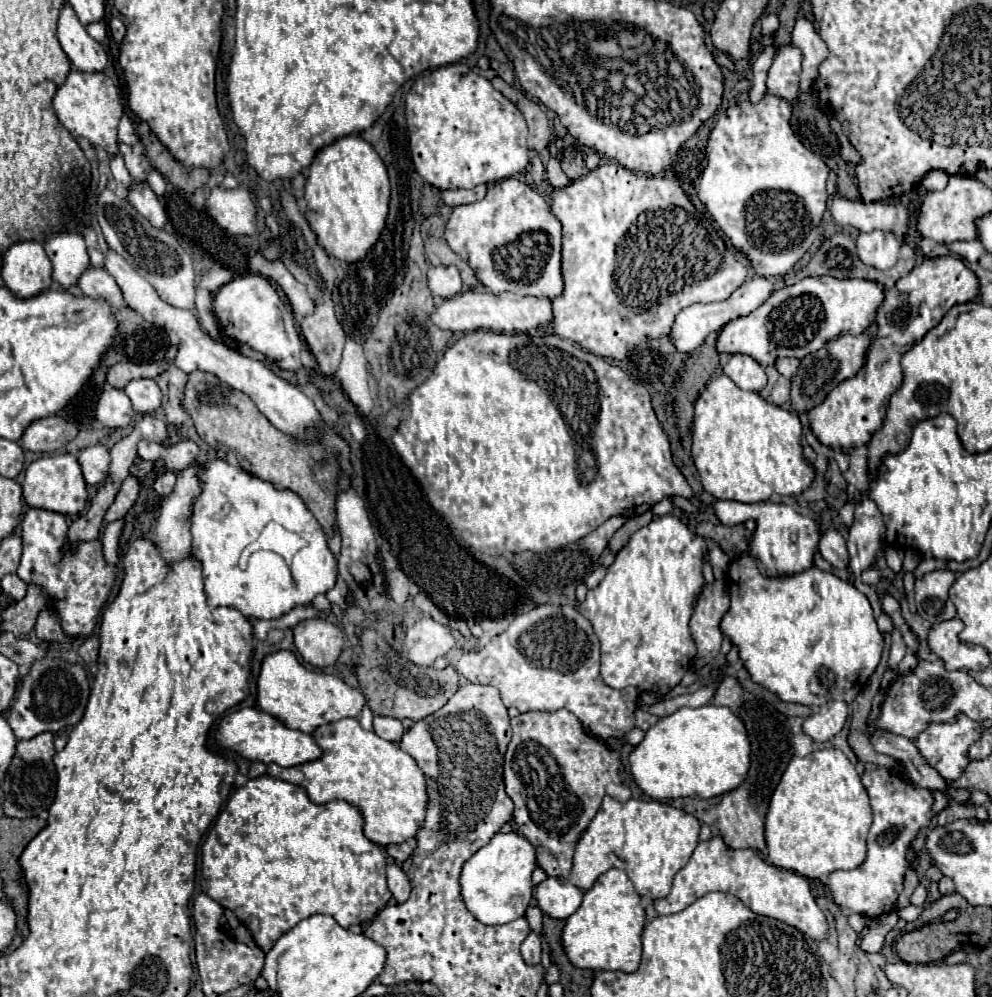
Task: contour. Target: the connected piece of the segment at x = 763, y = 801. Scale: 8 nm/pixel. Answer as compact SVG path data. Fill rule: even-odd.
M725 676L715 692L713 704L731 708L731 712L735 712L735 716L739 716L743 720L749 740L751 740L749 776L737 790L733 790L725 796L717 796L717 798L709 798L709 800L679 798L679 800L673 800L671 806L691 812L699 822L703 822L711 828L719 828L719 834L729 848L735 848L735 850L751 848L755 852L763 852L765 850L767 808L769 808L771 796L773 796L789 760L793 758L793 734L789 730L787 716L777 714L777 710L773 706L769 706L767 702L763 702L761 698L743 698L743 696L749 696L749 694L743 692L743 688L739 686L739 680L735 676Z

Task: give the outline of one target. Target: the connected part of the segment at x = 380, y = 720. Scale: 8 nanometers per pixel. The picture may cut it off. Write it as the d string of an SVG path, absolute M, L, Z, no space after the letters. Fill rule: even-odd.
M375 716L373 718L373 730L377 736L381 736L383 740L389 740L389 742L399 742L405 728L399 720L395 718L387 718L387 716Z

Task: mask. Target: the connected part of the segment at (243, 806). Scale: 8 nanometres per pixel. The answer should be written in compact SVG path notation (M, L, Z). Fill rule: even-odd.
M263 774L259 778L251 778L245 786L241 786L233 792L233 796L229 798L227 806L219 814L213 830L209 832L209 836L205 838L203 848L201 848L201 874L205 878L203 892L207 896L211 896L217 904L221 904L223 908L229 908L249 928L257 946L263 952L269 952L275 946L275 940L279 940L279 936L283 936L283 932L289 932L291 928L295 928L295 924L299 924L299 920L305 920L307 916L313 916L313 914L331 914L343 928L371 920L391 900L391 892L387 888L387 878L385 878L385 866L387 866L387 862L385 862L383 850L375 842L367 840L367 836L363 834L363 814L359 812L359 808L355 808L353 804L349 804L345 800L333 800L323 806L313 804L309 800L305 788L279 780L279 778L273 778L273 776L267 776L267 774Z

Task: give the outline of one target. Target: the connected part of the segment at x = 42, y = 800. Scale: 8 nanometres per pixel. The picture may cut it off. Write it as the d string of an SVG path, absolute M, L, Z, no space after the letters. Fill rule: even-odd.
M43 732L31 740L21 740L17 744L15 758L11 760L11 766L5 772L5 778L1 782L1 792L3 792L3 810L5 816L11 818L31 818L39 816L45 818L49 806L55 800L55 790L57 790L57 772L53 766L53 734Z

